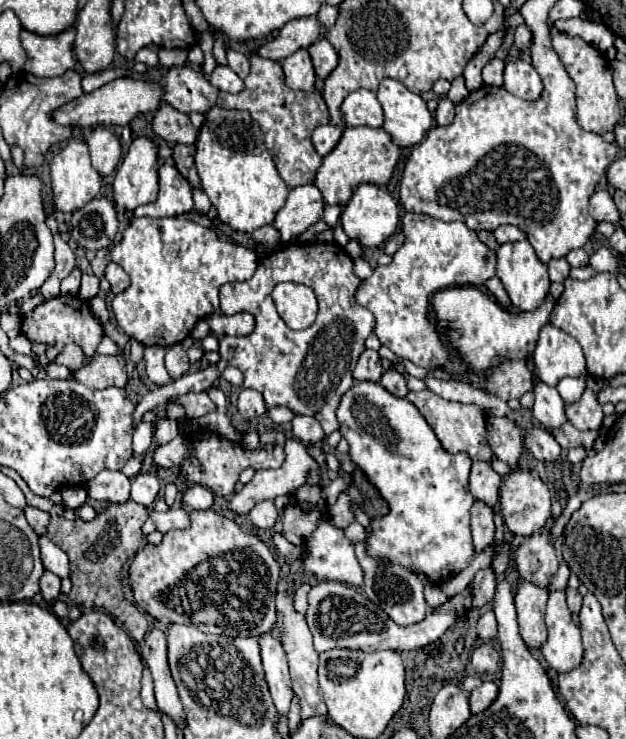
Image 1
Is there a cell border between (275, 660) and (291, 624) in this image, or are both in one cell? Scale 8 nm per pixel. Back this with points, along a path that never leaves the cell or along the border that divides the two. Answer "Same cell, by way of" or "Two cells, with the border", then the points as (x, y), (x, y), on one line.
Two cells, with the border (278, 632), (281, 647), (284, 649), (288, 661), (289, 675), (291, 678), (292, 690), (294, 691), (295, 697)

